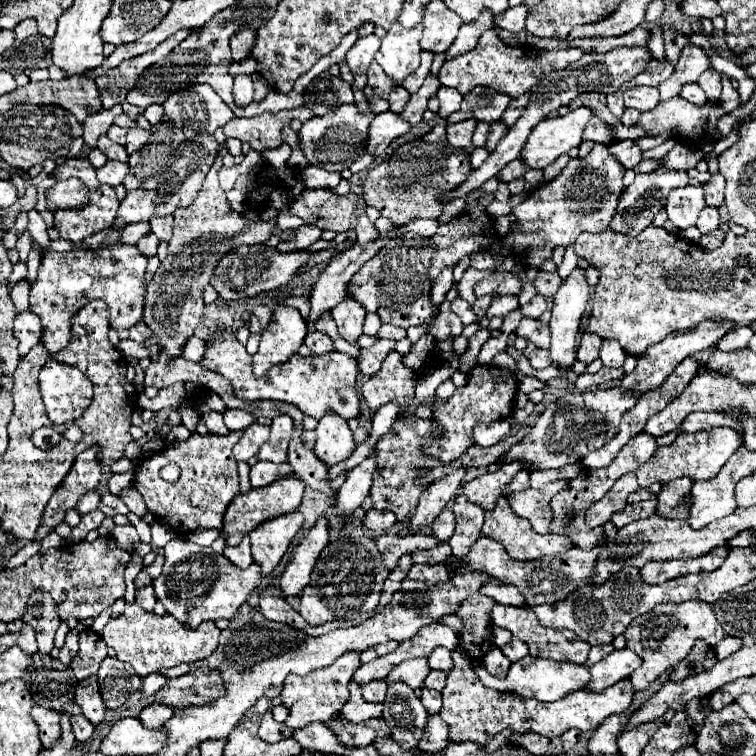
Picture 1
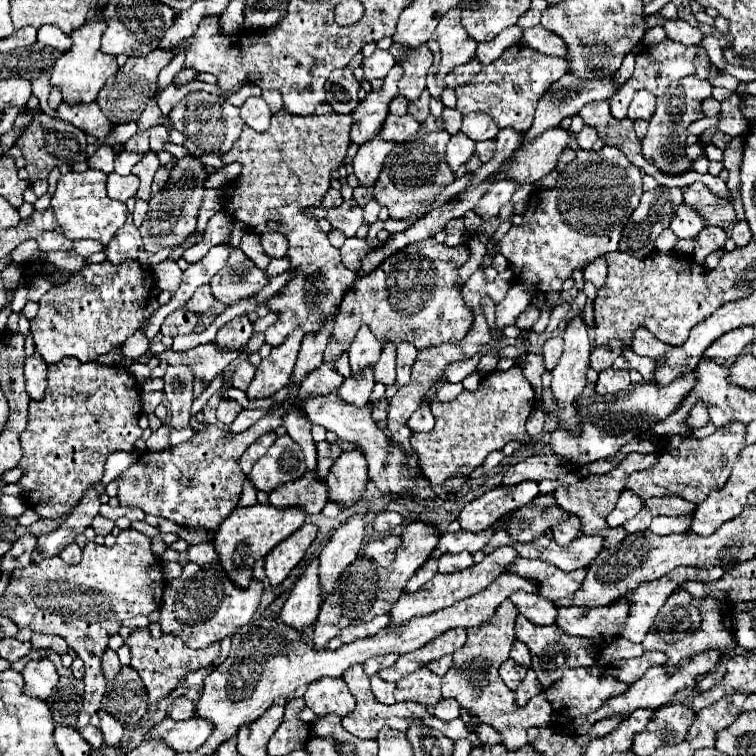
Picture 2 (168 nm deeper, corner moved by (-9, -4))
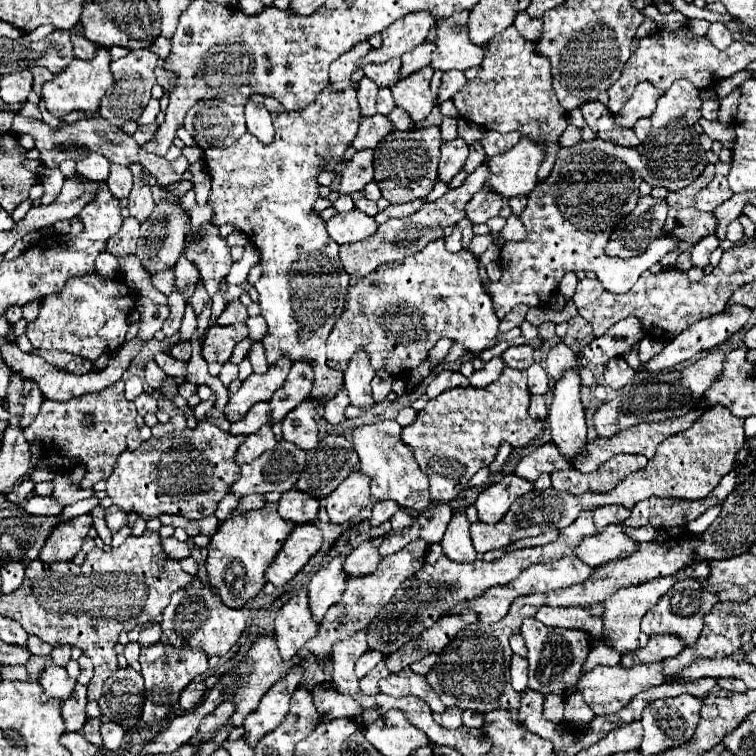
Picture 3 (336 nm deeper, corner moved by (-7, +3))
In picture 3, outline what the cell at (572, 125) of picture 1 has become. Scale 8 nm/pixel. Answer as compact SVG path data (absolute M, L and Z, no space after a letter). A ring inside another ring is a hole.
M522 137L506 153L486 159L492 175L484 187L494 189L502 197L530 195L530 191L538 183L536 171L542 165L544 155L546 155L544 143L534 141L530 137Z

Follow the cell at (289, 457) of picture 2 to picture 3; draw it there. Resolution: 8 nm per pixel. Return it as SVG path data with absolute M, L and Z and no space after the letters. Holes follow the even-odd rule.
M282 439L274 449L262 453L248 465L242 465L240 479L232 485L232 493L268 493L268 491L290 491L294 489L302 469L306 465L306 451L298 445Z

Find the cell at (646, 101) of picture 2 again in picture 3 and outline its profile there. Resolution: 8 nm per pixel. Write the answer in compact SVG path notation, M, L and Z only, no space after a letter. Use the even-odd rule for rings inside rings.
M640 83L634 89L634 95L628 99L628 103L622 107L620 113L616 113L616 121L622 127L634 127L634 123L642 117L650 117L656 109L656 101L662 95L662 91L658 91L654 85L650 83Z

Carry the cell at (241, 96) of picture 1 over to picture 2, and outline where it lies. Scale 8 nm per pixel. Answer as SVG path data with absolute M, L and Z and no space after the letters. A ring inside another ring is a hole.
M252 96L246 100L246 104L240 108L242 116L244 116L244 122L256 130L256 132L266 132L268 130L268 124L270 124L270 118L272 118L272 112L268 108L268 104L260 98L260 96Z

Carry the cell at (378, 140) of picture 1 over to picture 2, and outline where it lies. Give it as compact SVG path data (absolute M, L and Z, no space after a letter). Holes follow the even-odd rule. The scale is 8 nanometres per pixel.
M380 136L360 146L358 154L352 160L352 168L360 186L372 186L378 180L382 164L394 146L394 142L386 142Z

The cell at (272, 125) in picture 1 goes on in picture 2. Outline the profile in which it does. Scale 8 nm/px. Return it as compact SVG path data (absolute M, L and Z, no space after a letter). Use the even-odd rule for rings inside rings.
M326 102L316 106L316 112L312 116L286 114L284 122L280 120L280 112L278 112L278 114L272 116L272 124L270 124L268 132L256 134L252 128L244 126L244 130L242 130L238 142L234 144L234 148L228 154L220 156L220 160L224 164L232 164L232 162L242 164L242 172L238 174L238 180L234 180L232 184L226 186L230 192L222 192L224 210L236 222L242 222L248 230L254 230L256 234L278 232L278 234L284 234L286 240L288 240L286 258L290 260L292 278L286 282L286 286L282 290L278 290L276 296L266 300L268 310L278 314L276 324L272 324L264 332L266 344L270 344L270 346L282 344L294 328L302 328L304 334L316 334L322 328L322 322L328 316L338 312L338 306L340 306L344 294L356 282L354 274L348 268L344 268L344 264L340 262L340 250L334 248L328 242L328 234L320 230L318 220L314 216L302 214L306 208L322 206L322 198L330 188L332 172L342 166L342 160L344 160L346 150L350 146L350 126L352 126L352 116L350 114L342 116L342 114L332 112L332 106L326 104Z

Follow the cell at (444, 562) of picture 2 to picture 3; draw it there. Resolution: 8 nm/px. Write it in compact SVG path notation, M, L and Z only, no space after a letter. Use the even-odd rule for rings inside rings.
M458 511L446 533L444 533L444 539L442 539L442 549L444 549L444 555L456 563L470 563L476 559L476 551L472 547L472 541L470 541L470 533L468 533L468 519L464 515L464 511Z

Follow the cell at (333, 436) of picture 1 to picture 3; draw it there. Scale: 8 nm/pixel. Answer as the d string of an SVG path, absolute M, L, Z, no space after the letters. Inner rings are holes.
M362 471L350 473L330 495L322 499L332 523L346 523L370 503L370 477Z

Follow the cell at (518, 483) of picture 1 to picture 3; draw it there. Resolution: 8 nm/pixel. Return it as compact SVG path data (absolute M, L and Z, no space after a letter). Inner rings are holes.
M506 475L502 481L486 487L474 503L478 509L478 521L498 523L510 505L530 489L534 489L534 485L528 479L516 475Z

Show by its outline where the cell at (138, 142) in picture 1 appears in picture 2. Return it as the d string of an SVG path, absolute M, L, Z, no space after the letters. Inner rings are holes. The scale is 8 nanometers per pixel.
M152 150L146 152L144 158L132 168L132 174L140 178L140 188L138 188L138 194L136 194L140 200L150 202L150 198L152 198L150 184L152 184L152 178L154 178L156 170L158 170L158 154L152 152Z

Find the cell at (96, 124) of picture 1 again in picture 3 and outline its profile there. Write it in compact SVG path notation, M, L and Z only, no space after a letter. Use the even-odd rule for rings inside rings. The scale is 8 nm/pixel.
M90 153L86 155L78 165L76 165L76 171L82 173L86 179L92 179L92 181L104 181L108 177L108 159L100 153Z

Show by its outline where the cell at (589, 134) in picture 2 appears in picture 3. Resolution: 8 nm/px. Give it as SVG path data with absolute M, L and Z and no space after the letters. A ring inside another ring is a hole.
M570 125L570 127L562 133L560 141L562 141L562 147L572 147L572 145L578 145L578 143L582 141L582 129L580 129L580 127L572 127L572 125Z

